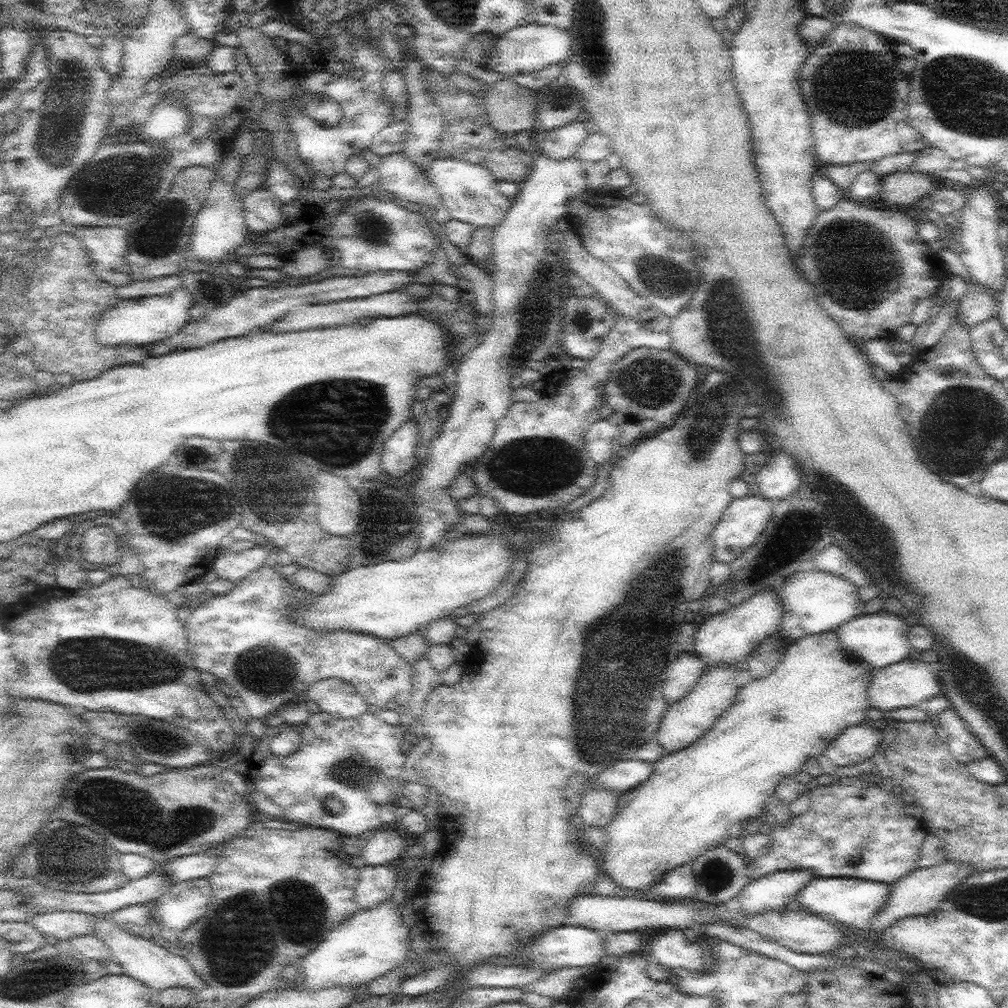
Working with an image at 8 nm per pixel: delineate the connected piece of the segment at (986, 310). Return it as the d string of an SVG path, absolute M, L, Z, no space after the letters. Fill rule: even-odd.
M973 280L967 284L968 293L960 299L959 318L966 328L974 328L989 318L996 317L1000 310L1000 298L995 298L991 290L983 288Z

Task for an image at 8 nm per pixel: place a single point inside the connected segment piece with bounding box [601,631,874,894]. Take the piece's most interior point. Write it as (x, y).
(727, 748)

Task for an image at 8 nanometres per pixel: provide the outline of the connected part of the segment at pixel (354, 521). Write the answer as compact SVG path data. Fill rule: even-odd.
M330 472L313 476L317 494L317 519L330 536L352 536L361 521L361 500L347 478Z

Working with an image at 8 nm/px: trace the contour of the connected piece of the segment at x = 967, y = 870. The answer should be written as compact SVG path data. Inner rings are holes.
M944 861L936 866L918 868L907 874L891 885L889 900L882 912L873 920L870 932L880 934L880 932L888 930L889 926L896 921L900 921L901 918L930 914L940 906L942 899L946 898L956 886L962 884L976 872L977 870L972 865L962 864L960 861Z

